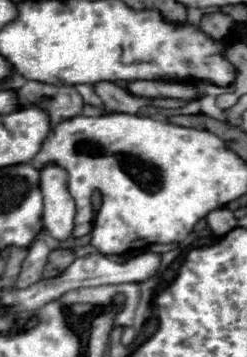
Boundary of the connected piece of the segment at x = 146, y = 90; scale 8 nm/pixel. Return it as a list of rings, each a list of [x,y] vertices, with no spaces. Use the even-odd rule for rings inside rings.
[[[133,81],[133,83],[119,83],[127,87],[133,95],[141,97],[175,97],[175,99],[195,99],[203,93],[199,83],[177,83],[177,81]]]

